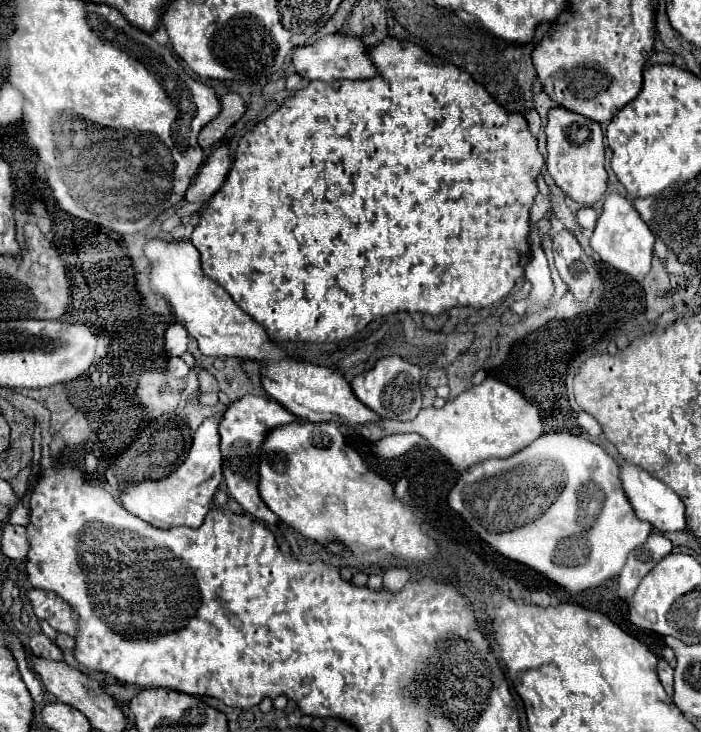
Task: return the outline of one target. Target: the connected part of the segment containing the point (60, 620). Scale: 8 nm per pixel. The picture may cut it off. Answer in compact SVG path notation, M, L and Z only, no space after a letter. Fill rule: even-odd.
M32 589L32 591L28 591L28 599L32 601L34 615L38 619L48 621L58 633L66 633L70 637L76 637L78 615L62 597L58 597L52 591Z

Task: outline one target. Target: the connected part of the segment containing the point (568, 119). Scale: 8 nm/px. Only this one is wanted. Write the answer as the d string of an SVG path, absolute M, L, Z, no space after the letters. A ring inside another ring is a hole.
M554 107L548 113L546 137L548 137L546 165L556 185L580 205L596 203L606 193L606 185L608 185L608 173L604 167L604 135L600 125L564 107Z

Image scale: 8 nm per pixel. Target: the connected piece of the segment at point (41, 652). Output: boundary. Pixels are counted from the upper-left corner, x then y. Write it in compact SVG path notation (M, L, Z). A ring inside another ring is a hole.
M42 633L32 635L28 639L28 645L30 645L30 651L36 657L44 657L44 659L52 659L52 661L62 661L60 647L54 641L50 641L46 635L42 635Z

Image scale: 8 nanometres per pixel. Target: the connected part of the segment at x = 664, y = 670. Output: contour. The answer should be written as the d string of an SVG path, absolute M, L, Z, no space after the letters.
M660 661L658 663L658 679L662 683L662 687L666 689L668 695L672 695L672 667L666 663L666 661Z

